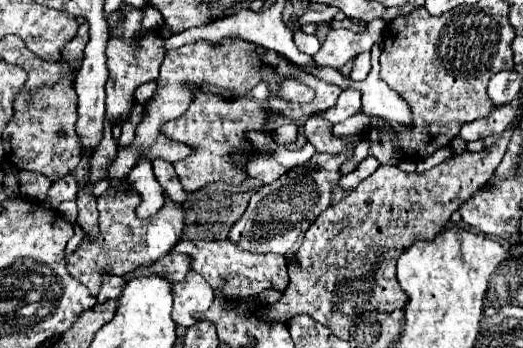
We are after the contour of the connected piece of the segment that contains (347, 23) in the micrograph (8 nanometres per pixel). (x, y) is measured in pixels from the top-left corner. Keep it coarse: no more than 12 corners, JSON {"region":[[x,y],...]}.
{"region":[[345,18],[332,20],[333,29],[350,29],[356,33],[366,31],[366,21]]}

